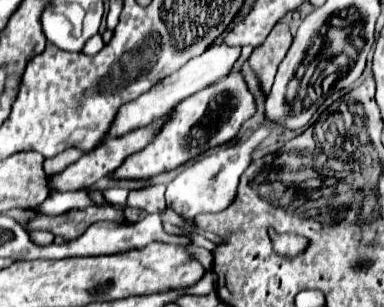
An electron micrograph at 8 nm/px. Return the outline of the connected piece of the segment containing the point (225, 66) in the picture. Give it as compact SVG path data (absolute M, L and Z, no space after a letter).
M213 44L213 46L209 46L201 56L191 58L181 70L177 70L177 72L161 78L151 90L147 90L147 92L141 94L139 98L131 100L131 102L125 102L125 104L119 108L119 112L117 112L117 116L115 116L109 132L105 134L105 140L107 140L107 138L121 138L121 136L125 136L129 130L145 128L145 126L149 126L149 122L157 122L157 120L165 118L165 116L169 114L169 110L175 108L181 100L189 98L191 94L199 92L201 88L207 88L209 84L213 84L213 82L217 82L219 78L227 76L227 74L231 72L233 62L239 58L239 52L241 52L241 48L231 48L231 46L223 46L223 44Z

